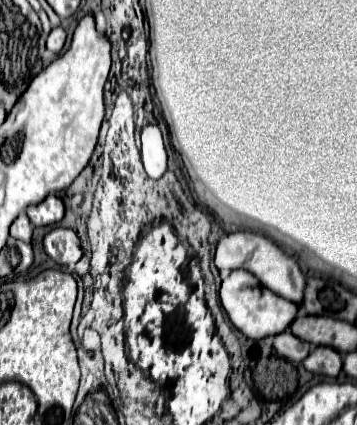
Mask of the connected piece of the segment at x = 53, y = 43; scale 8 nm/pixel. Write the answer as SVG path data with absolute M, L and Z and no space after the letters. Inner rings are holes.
M62 27L52 29L52 31L50 31L50 35L48 35L48 41L46 41L48 51L52 51L52 53L56 53L56 55L58 55L58 53L62 51L64 43L66 43L66 33L64 33L64 29L62 29Z

